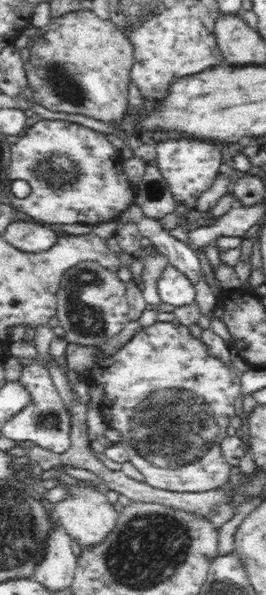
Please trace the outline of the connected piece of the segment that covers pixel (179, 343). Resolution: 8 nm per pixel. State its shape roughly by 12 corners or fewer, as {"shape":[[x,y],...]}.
{"shape":[[177,320],[74,379],[154,488],[223,488],[241,378]]}

